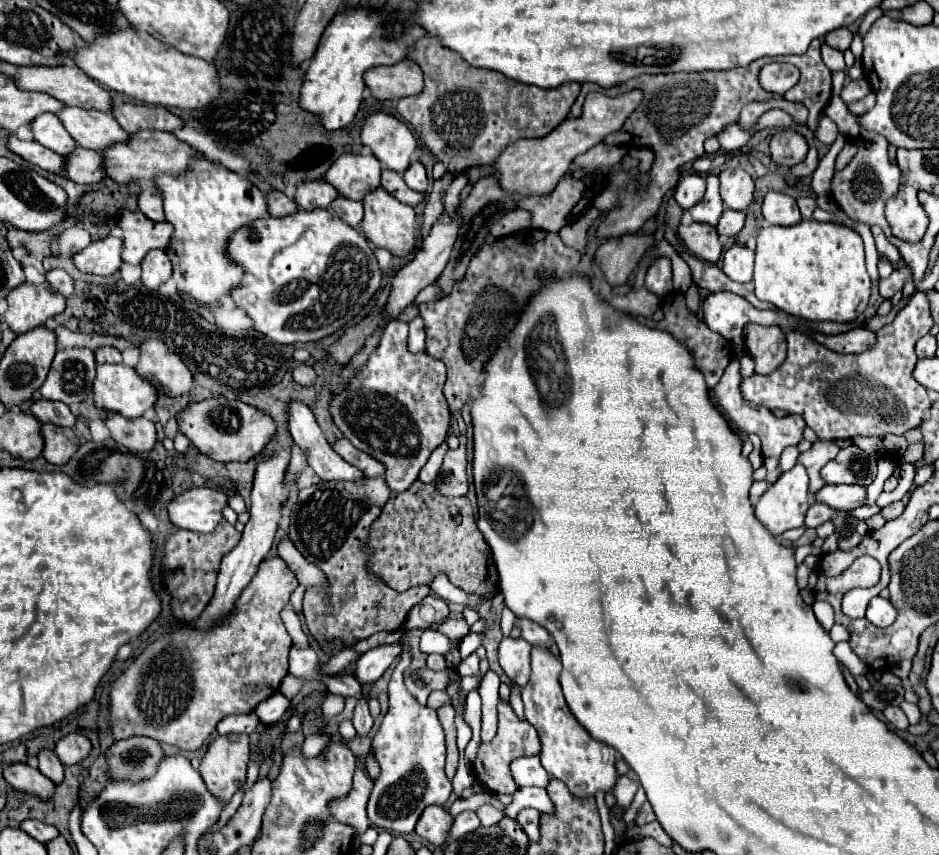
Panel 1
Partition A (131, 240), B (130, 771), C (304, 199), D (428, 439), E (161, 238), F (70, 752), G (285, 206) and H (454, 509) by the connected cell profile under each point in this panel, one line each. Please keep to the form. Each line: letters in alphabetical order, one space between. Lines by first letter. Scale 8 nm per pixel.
A E
B
C
D
F
G
H

